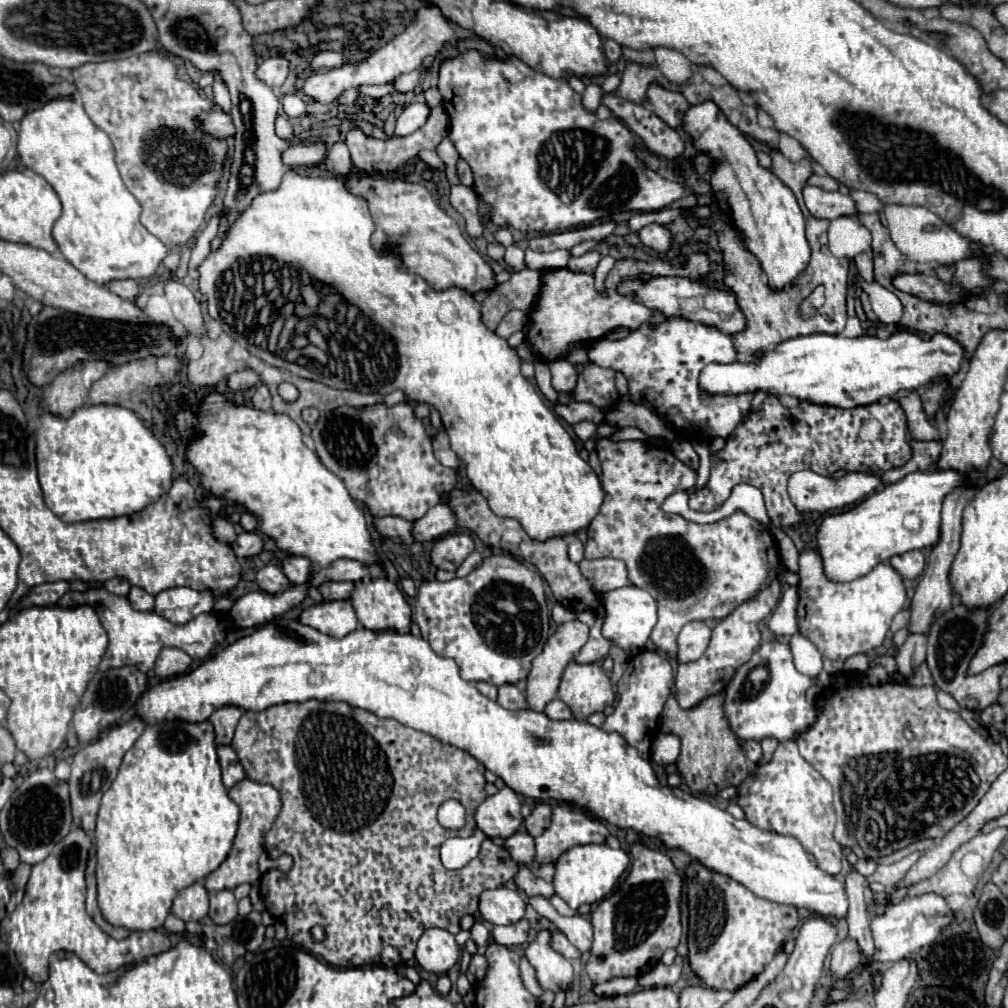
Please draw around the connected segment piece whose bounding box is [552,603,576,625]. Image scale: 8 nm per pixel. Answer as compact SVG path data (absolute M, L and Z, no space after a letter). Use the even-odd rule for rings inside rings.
M554 605L554 609L552 609L552 619L554 619L554 623L556 625L560 625L560 623L566 623L566 621L570 621L570 619L574 619L576 617L576 613L572 613L572 611L568 611L568 609L564 609L562 605Z

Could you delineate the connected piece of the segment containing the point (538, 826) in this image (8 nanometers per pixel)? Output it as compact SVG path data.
M540 803L540 805L536 805L536 809L532 811L532 815L530 817L526 817L526 829L528 829L528 833L532 835L532 837L538 837L540 833L544 833L544 829L548 829L548 825L550 825L550 805L546 805L546 803Z

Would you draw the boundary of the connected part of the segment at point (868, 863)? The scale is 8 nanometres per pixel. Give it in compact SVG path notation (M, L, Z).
M864 857L864 859L858 859L854 867L856 867L856 871L858 871L858 873L862 873L864 877L870 877L870 875L876 871L878 863L876 863L876 861L872 861L872 859L868 859L868 857Z

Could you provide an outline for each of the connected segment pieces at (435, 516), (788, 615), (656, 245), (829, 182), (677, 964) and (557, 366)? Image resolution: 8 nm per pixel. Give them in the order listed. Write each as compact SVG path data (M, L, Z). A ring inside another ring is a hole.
M438 503L432 507L422 519L414 523L414 539L416 541L434 541L452 533L456 527L456 515L446 503Z
M788 587L782 593L780 603L768 621L768 627L774 635L794 635L798 631L796 607L798 607L798 587Z
M652 223L652 225L646 225L644 229L640 229L638 237L646 247L650 247L658 253L668 253L668 249L672 247L672 239L674 239L672 231L668 231L666 227L662 227L658 223Z
M812 173L812 177L808 179L808 183L810 185L818 185L818 187L822 187L826 191L838 191L838 181L832 179L832 177L828 177L828 175L816 175L816 173Z
M676 957L676 961L672 965L664 965L658 963L650 973L642 975L638 979L640 987L652 987L652 985L674 985L680 979L680 971L682 971L682 957Z
M558 359L558 361L548 363L548 367L552 371L552 387L558 393L572 395L572 389L576 387L576 381L578 381L578 375L580 375L576 365L566 361L566 359Z

